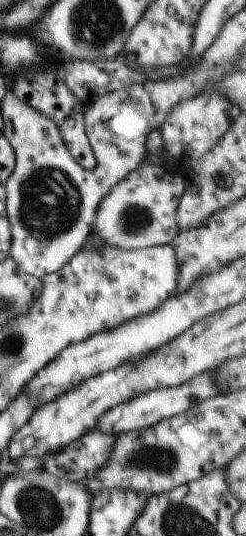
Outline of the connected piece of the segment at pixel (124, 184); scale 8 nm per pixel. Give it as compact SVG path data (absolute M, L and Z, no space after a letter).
M151 161L141 162L137 169L118 181L117 185L114 185L98 203L96 217L91 228L92 237L96 237L104 245L118 247L118 249L147 249L156 245L170 244L179 231L176 209L184 189L183 173L163 166L158 167Z

